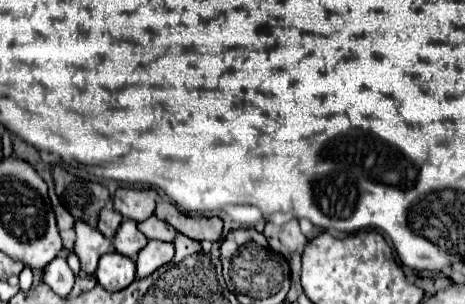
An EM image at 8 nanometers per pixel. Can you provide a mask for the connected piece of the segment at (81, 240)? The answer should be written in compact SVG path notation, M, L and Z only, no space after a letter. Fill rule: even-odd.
M76 220L74 230L76 230L74 252L80 258L80 266L82 266L84 272L94 274L100 256L104 256L108 252L114 252L112 242L108 238L104 238L96 228L90 228L82 220Z

